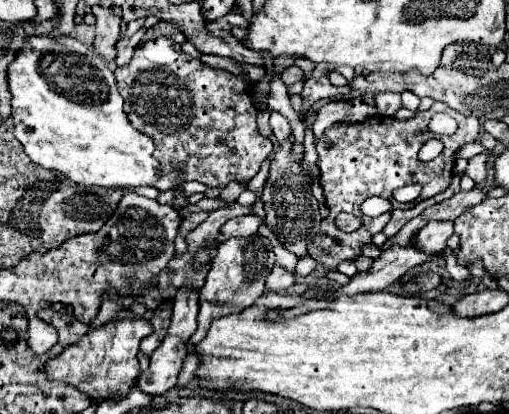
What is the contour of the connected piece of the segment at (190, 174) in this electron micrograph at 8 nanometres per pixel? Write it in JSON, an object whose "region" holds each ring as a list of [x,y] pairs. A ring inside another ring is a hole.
{"region":[[[155,39],[137,47],[129,65],[115,69],[117,87],[125,99],[129,121],[155,141],[155,157],[161,163],[161,177],[153,187],[159,191],[173,189],[179,181],[201,181],[207,187],[225,187],[229,181],[249,181],[261,167],[261,161],[271,153],[273,145],[257,131],[257,109],[251,105],[249,87],[241,77],[213,69],[199,59],[191,59],[171,39]]]}

